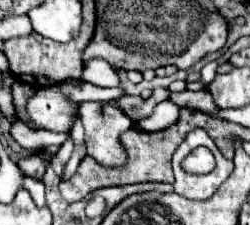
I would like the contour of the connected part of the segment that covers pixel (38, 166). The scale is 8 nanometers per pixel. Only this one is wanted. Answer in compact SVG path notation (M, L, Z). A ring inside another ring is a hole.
M40 153L40 157L30 157L30 159L22 159L18 161L18 167L24 175L28 177L34 177L34 179L42 179L44 175L44 161L50 161L50 155L46 153Z

